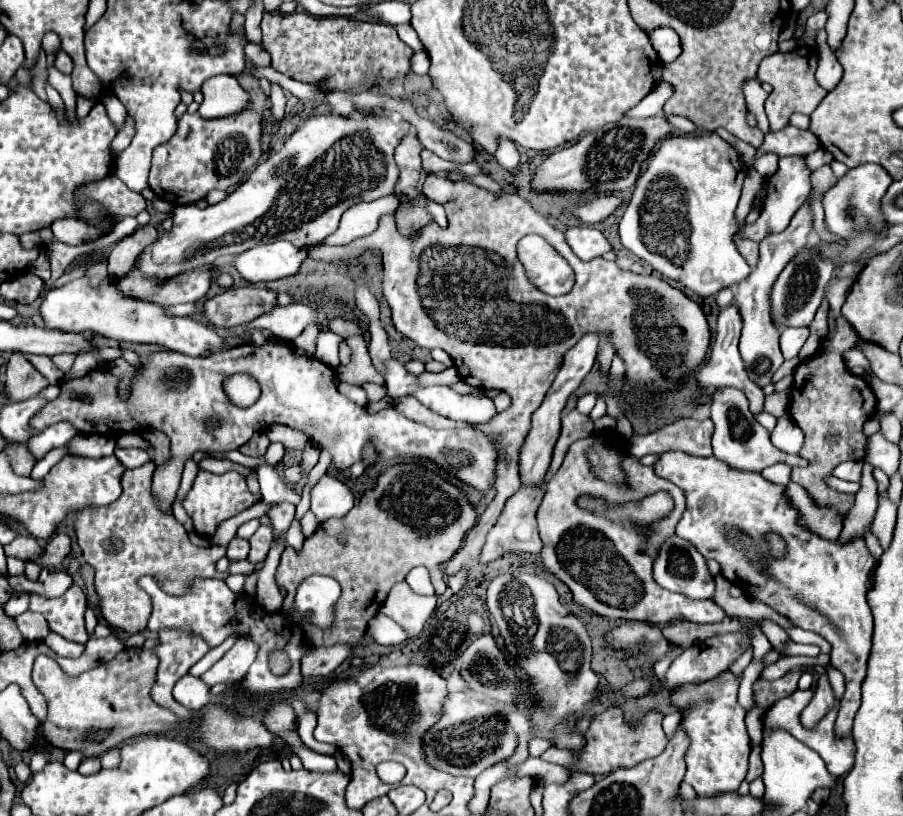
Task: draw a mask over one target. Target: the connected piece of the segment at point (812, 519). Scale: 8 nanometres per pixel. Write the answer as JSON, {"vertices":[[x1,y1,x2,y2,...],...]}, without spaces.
{"vertices":[[789,483,785,487,785,497,789,505,799,511,797,523,803,525,803,529,809,529,811,533,815,531,823,539,829,539,829,541,837,539,843,527,841,515,835,509,821,509,807,495,809,493,805,493,805,489,801,489,801,485,797,483]]}

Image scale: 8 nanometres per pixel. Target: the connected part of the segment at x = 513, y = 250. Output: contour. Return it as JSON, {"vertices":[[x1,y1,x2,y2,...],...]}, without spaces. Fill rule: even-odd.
{"vertices":[[407,135,395,149,395,163,399,167,399,181,393,195,399,199,399,203,411,203,422,193,436,203,441,203,447,213,447,227,439,227,437,223,425,225,419,233,413,237,405,237,399,233,395,225,395,213,387,213,381,217,379,227,375,233,355,239,353,243,345,247,325,247,315,245,309,249,309,255,319,261,343,261,343,259,357,259,365,249,379,249,383,253,383,267,385,267,385,281,383,281,383,293,385,299,393,311,393,325,399,329,405,337,415,341,417,345,425,349,443,349,453,357,455,369,459,371,461,379,467,381,471,387,477,389,501,389,509,393,511,407,493,417,486,424,469,424,445,418,421,405,415,397,403,397,397,399,397,409,407,413,409,419,427,423,433,429,456,429,461,427,475,427,480,431,487,431,499,437,499,465,497,465,497,495,485,509,485,513,477,519,477,525,467,533,463,547,449,559,445,565,445,575,453,575,461,571,463,567,469,569,481,555,481,549,485,545,485,537,489,529,495,525,497,517,501,515,501,509,505,501,521,487,519,477,519,453,521,445,531,429,531,415,541,405,545,393,549,391,563,355,587,333,597,335,609,335,615,351,625,361,625,375,631,381,625,389,625,397,635,395,635,385,655,385,655,387,673,387,677,381,683,379,683,375,689,369,697,369,699,363,705,359,707,347,709,347,709,325,701,311,701,307,691,301,687,295,683,295,679,289,671,287,667,281,651,277,651,275,635,275,631,271,623,271,615,265,615,261,605,261,603,257,595,257,591,261,581,261,571,247,567,245,561,231,557,231,543,215,537,215,537,211,519,195,513,193,499,193,487,191,483,187,477,187,469,181,447,181,433,174,425,173,421,167,421,149,415,135],[527,233,539,233,547,239,547,243,561,253,561,257,573,267,575,271,575,285,569,293,563,297,551,297,543,291,539,291,529,279,527,273,517,257,517,241,525,237]]}

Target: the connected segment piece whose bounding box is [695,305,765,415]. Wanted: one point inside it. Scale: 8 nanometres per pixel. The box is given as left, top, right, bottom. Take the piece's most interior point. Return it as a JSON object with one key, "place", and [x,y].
{"place":[725,367]}

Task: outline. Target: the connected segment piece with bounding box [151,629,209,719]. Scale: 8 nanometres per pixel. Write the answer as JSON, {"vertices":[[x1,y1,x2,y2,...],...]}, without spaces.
{"vertices":[[163,629,159,633,159,645,153,647,153,653,157,655,159,659,159,667,157,667,157,677,155,677,155,683,151,687,151,699,157,703,157,705,163,705,165,709,171,709,179,719,191,719,193,713,189,709,185,709,183,705,179,705,171,691,173,691,173,685,189,671,189,667,193,663,197,663,205,653,209,651,209,647,205,645,205,641,201,641,199,637,185,637,185,633,173,633,173,629]]}

